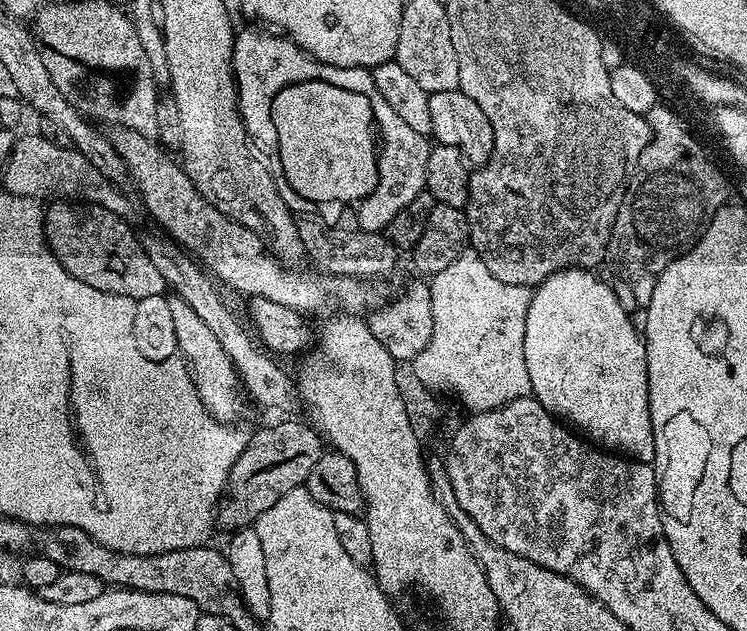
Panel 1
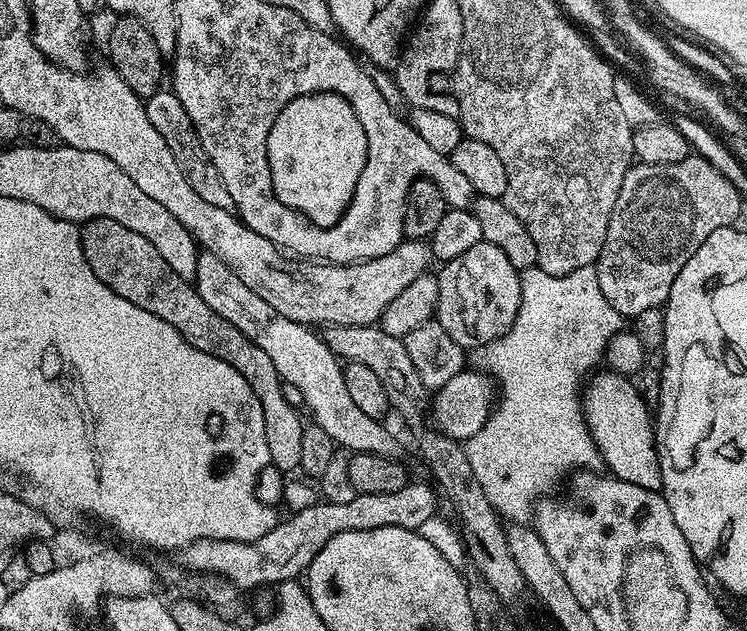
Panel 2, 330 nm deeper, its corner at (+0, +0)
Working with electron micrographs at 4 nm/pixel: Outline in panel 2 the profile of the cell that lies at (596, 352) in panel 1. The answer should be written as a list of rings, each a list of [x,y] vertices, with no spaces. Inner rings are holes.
[[[611,370],[603,371],[597,371],[582,388],[584,421],[588,424],[590,434],[596,443],[596,449],[600,451],[603,467],[611,475],[617,476],[622,482],[634,482],[634,486],[642,486],[642,490],[660,492],[662,489],[660,455],[656,449],[656,430],[654,427],[654,416],[650,411],[650,404],[648,408],[643,394],[631,384],[633,381],[629,377],[622,376],[620,373]]]

